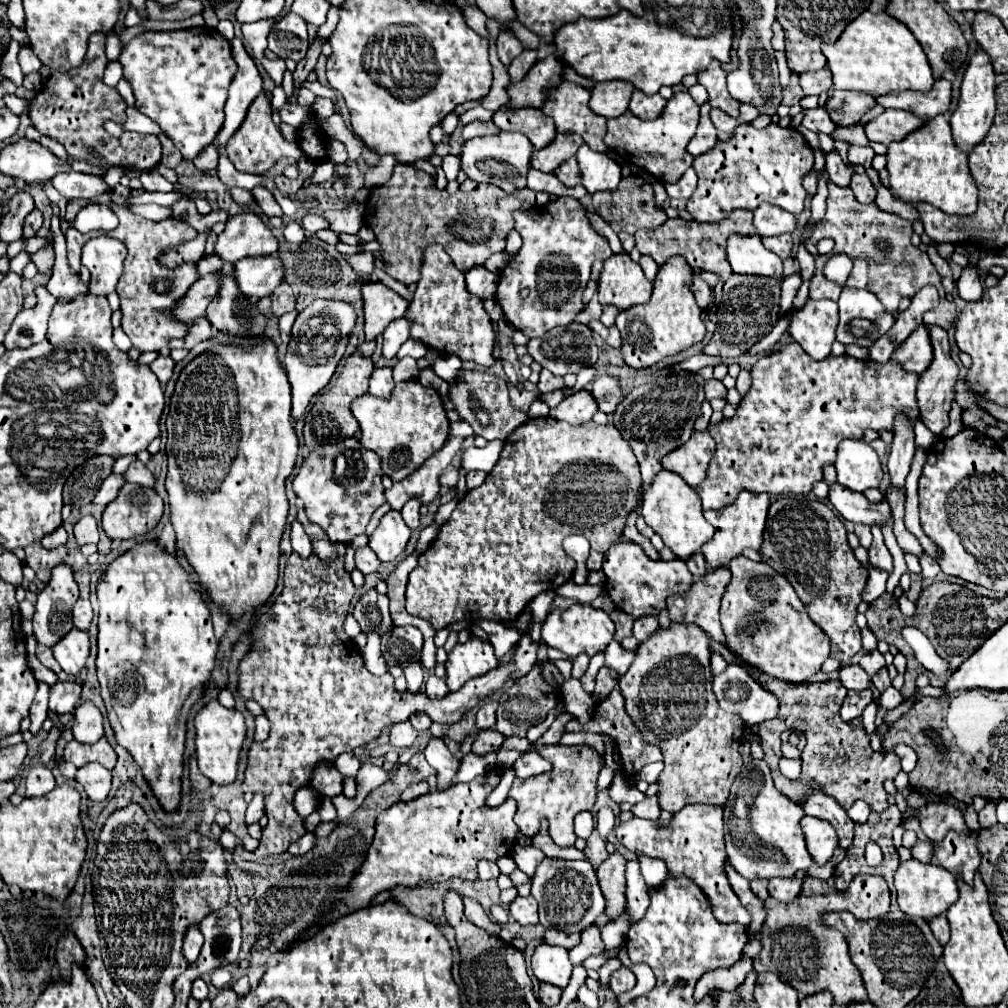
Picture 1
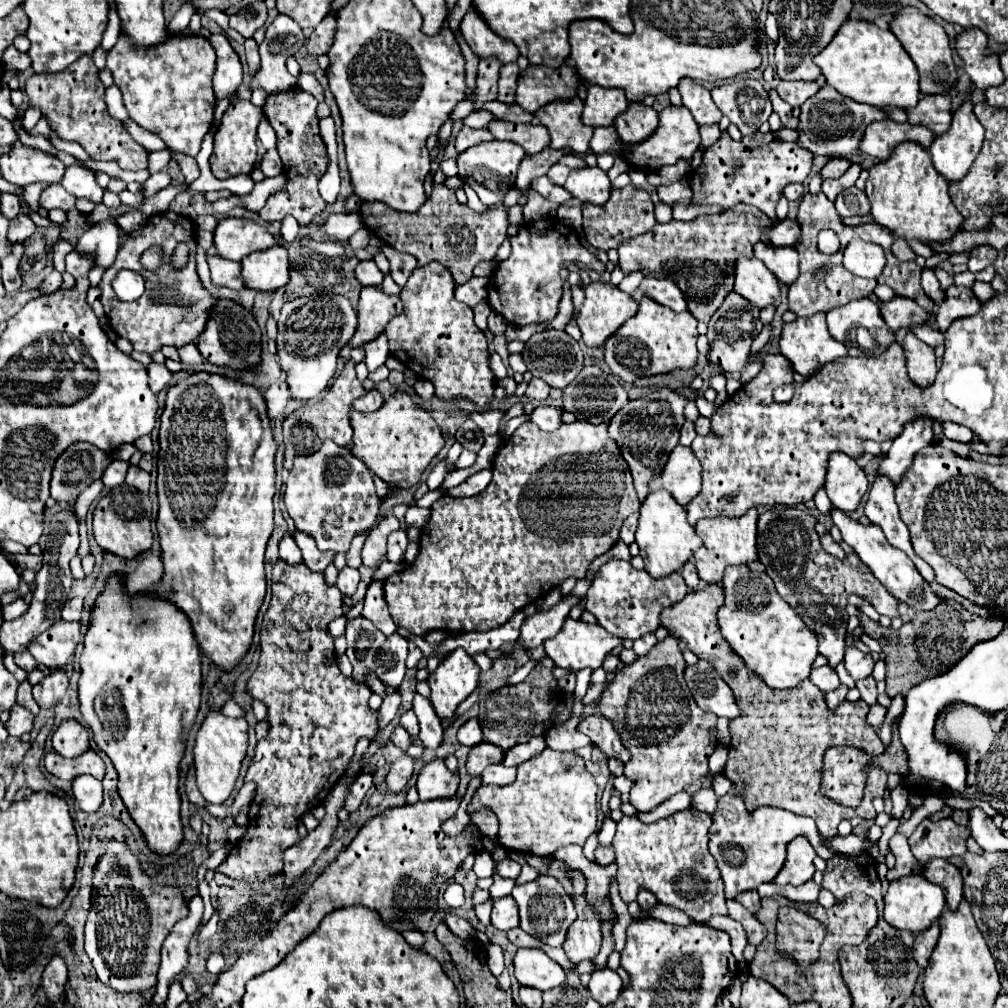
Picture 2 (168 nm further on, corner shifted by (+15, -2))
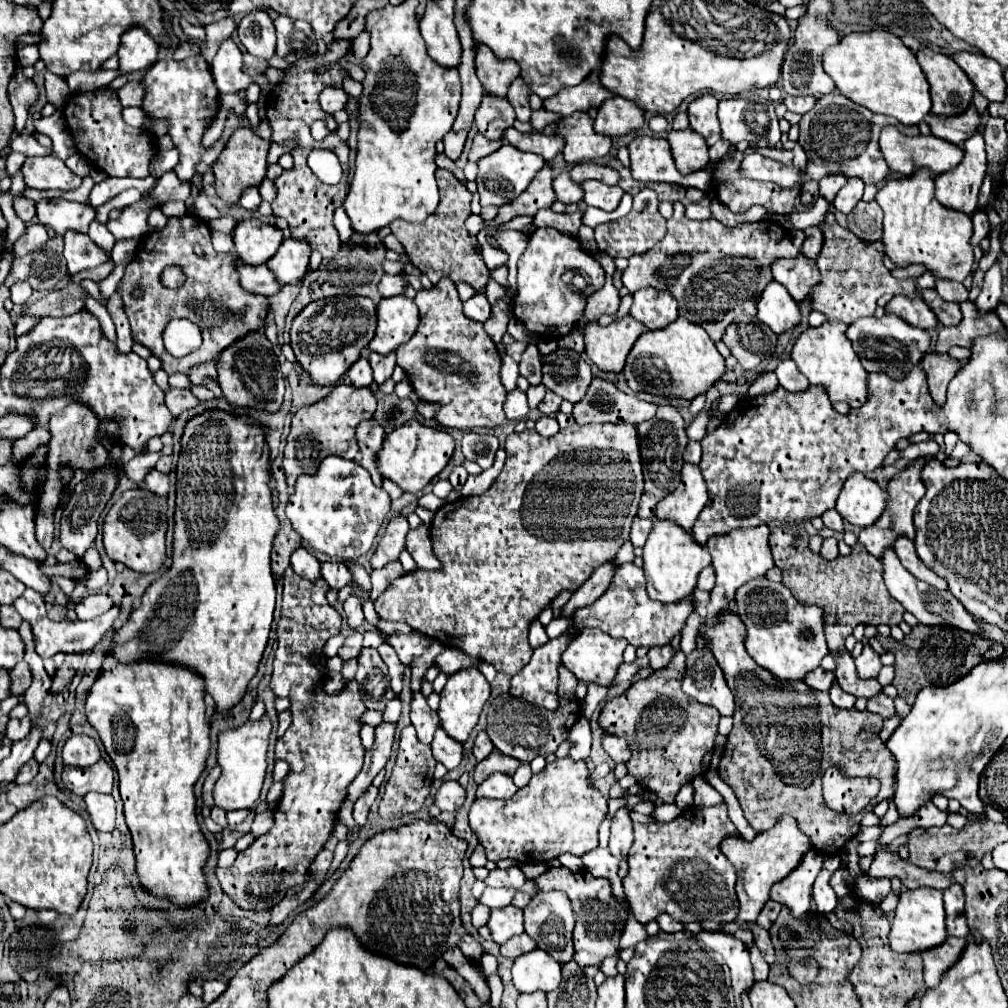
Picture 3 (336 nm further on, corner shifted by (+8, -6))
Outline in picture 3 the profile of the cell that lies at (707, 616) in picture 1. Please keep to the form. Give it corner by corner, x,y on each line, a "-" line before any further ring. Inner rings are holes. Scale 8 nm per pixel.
723,612
723,616
719,616
719,624
715,624
715,628
701,626
699,636
697,636
697,648
707,648
707,652
711,652
715,656
715,660
723,668
727,686
735,694
735,716
733,716
735,722
733,722
731,734
727,736
725,754
719,762
719,778
725,780
733,788
747,822
757,832
771,828
781,814
789,814
797,820
799,828
811,838
815,850
823,852
823,854
837,854
837,852
841,852
841,848
847,840
857,836
863,814
859,812
855,816
847,816
847,814
839,814
839,812
833,812
831,808
827,808
827,804
821,796
821,776
831,764
843,768
843,774
847,774
847,776
875,776
881,780
883,790
873,798
869,808
873,808
881,800
891,798
895,792
895,788
893,788
895,758
891,756
891,752
887,752
887,746
879,738
883,718
869,710
863,710
863,712
859,712
855,708
839,710
829,700
827,692
813,690
805,682
775,680
771,676
771,672
757,666
755,660
747,654
747,650
743,646
743,638
745,638
743,622
733,612

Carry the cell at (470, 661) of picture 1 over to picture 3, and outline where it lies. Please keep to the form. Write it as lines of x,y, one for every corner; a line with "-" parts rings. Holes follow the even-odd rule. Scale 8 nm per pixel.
463,668
455,674
449,676
443,692
441,692
441,704
439,704
439,720
441,720
441,728
455,738
457,742
465,742
469,738
469,732
473,730
473,726
479,720
481,708
489,698
489,682
485,680
485,676
477,670
477,668

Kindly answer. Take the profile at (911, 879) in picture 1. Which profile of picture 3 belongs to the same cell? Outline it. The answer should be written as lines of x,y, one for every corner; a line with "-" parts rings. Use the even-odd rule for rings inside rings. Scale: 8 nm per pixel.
915,888
903,890
899,904
895,908
895,918
891,922
889,942
895,952
921,952
933,946
939,946
945,940
945,912
943,912
943,894
935,888

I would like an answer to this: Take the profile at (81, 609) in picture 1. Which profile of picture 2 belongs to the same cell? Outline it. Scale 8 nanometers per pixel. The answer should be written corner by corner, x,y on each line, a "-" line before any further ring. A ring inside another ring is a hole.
68,598
62,608
62,618
64,620
80,620
82,608
84,608
84,598

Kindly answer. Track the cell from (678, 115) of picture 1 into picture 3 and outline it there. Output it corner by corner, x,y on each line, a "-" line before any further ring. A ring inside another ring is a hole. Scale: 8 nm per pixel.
689,128
671,130
667,134
667,140
671,144
671,154
673,154
675,166
681,174
701,170
709,164
707,142
697,132
691,132

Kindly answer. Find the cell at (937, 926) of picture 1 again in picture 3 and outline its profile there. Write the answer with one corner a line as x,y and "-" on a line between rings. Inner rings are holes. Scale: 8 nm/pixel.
947,936
947,940
939,944
939,948
929,948
927,952
923,952
923,972
927,988
935,988
939,984
941,974
957,962
965,944
967,944
965,938

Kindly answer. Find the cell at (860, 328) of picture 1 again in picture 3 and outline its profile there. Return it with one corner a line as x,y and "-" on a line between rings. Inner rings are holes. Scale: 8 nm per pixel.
885,314
881,318
867,316
861,320
855,320
847,328
847,338
853,342
853,348
857,356
861,358
861,364
867,372
885,372
891,378
903,378
921,358
929,352
929,332
915,328
911,324
905,324
899,316

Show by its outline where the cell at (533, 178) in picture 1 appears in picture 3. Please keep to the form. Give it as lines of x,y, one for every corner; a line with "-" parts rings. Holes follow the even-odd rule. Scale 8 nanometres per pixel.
561,172
555,180
553,180
553,192
557,196
559,202
563,204
571,204
571,202
579,202
583,198
583,190
579,184
571,182
567,172

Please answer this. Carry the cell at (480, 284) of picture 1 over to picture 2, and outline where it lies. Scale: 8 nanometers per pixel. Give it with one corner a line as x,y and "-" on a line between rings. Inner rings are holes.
470,278
466,284
456,286
456,300
474,308
476,304
488,298
488,284
490,284
488,278

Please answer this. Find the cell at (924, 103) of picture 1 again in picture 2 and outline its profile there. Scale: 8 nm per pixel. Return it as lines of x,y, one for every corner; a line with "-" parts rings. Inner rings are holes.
922,96
920,104
908,110
908,122
922,124
938,136
948,132
952,122
952,98
944,96

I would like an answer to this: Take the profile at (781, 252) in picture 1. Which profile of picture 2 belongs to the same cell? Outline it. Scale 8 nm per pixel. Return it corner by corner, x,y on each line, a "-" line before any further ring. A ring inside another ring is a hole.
756,244
754,256
766,264
768,270
776,274
782,284
792,284
798,276
798,252
794,248
778,248

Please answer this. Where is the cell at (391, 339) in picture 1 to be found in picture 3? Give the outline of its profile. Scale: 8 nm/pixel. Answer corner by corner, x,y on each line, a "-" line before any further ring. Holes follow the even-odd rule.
371,352
369,354
369,364
373,368
373,378
377,384
385,382
387,378
391,378
393,374
393,368
395,368
395,352
389,352
389,354
377,354
377,352

